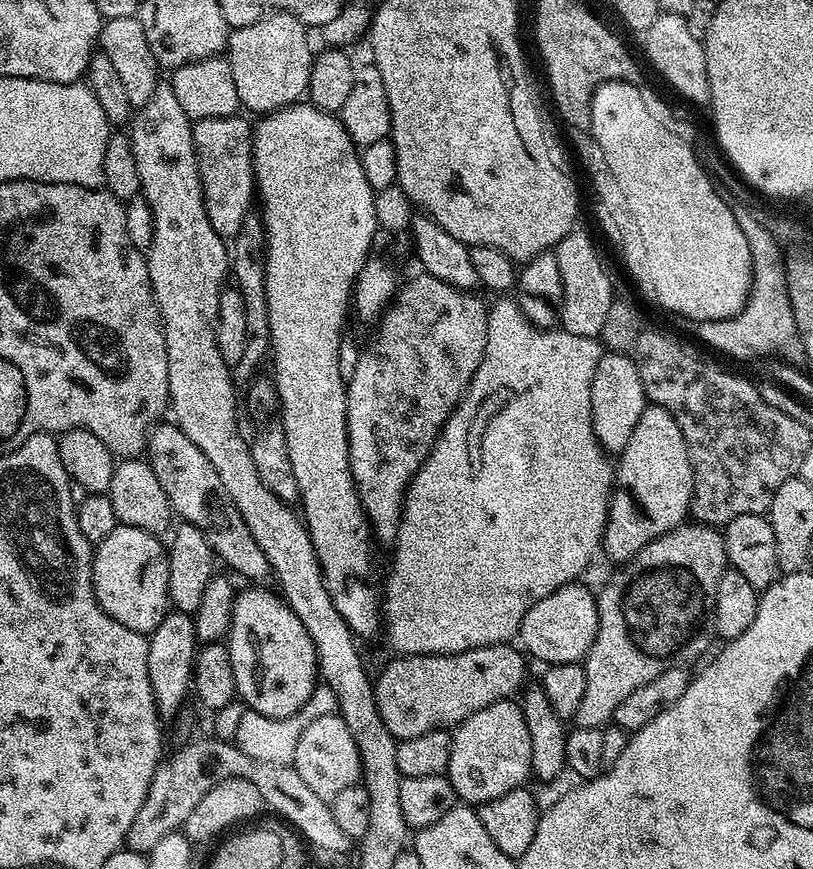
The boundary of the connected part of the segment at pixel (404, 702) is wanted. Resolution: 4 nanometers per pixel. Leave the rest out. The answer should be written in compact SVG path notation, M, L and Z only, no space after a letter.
M511 643L491 644L458 654L400 656L392 659L396 660L390 661L381 670L380 677L378 675L375 677L374 687L378 702L378 714L382 714L382 722L386 722L386 730L390 730L390 734L396 737L397 741L418 738L418 734L426 734L435 728L455 729L457 724L470 718L470 714L499 700L513 699L526 684L524 681L525 653Z

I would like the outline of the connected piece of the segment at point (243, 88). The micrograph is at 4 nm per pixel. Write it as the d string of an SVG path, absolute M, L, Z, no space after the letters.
M270 12L250 22L250 26L233 28L228 34L226 59L234 74L234 87L245 109L267 114L277 108L297 103L307 93L314 47L308 41L309 29L294 14Z

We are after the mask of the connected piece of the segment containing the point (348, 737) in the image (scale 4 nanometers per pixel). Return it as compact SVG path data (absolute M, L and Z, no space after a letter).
M338 714L318 718L315 722L310 722L310 726L306 726L306 730L302 730L302 738L298 738L298 750L294 750L291 766L296 768L299 777L314 790L314 793L318 794L319 798L329 802L338 794L342 794L342 790L346 790L346 786L354 786L361 783L362 780L360 755L358 754L358 746L354 746L354 734L350 734L346 722Z

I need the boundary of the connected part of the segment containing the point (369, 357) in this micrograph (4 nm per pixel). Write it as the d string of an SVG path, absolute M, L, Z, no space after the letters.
M419 274L413 280L408 280L399 285L398 291L392 297L391 304L384 309L375 325L376 333L372 336L372 341L364 348L364 353L356 360L356 365L352 368L352 376L347 377L346 387L348 389L348 405L346 406L346 430L348 431L348 449L350 450L350 470L356 483L356 489L360 495L360 501L364 507L364 513L368 516L368 522L372 525L372 530L377 541L391 545L396 538L396 531L400 529L400 509L404 507L404 494L408 491L408 484L418 474L418 470L426 462L430 450L436 444L436 439L440 437L440 431L444 428L444 423L450 418L450 414L455 410L456 405L464 396L464 391L470 386L478 366L482 362L482 354L486 350L486 334L488 333L488 313L489 305L483 304L478 297L472 296L471 291L461 290L442 282L438 278L427 274Z

